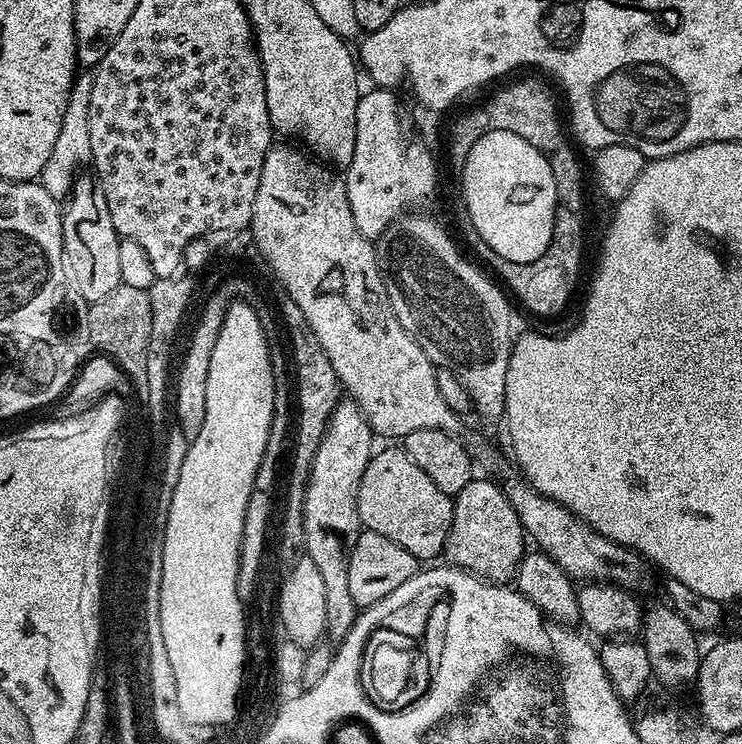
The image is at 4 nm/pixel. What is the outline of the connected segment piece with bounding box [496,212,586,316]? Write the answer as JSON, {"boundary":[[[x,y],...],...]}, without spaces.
{"boundary":[[[560,212],[560,224],[556,224],[556,244],[552,244],[552,252],[548,252],[548,256],[544,256],[540,264],[532,264],[532,268],[500,268],[496,276],[504,272],[500,280],[506,282],[507,291],[513,297],[516,295],[520,299],[522,307],[529,308],[536,316],[556,316],[571,302],[572,291],[580,280],[580,263],[584,260],[584,234],[586,234],[586,224],[576,224],[576,216]]]}

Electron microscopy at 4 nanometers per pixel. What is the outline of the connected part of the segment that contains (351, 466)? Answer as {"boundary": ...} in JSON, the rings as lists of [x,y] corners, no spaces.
{"boundary":[[[342,398],[332,411],[331,420],[327,430],[324,431],[323,438],[319,442],[319,448],[312,459],[311,470],[308,472],[308,482],[304,490],[303,500],[303,547],[307,557],[312,560],[318,570],[321,571],[322,582],[325,583],[326,593],[326,640],[334,648],[340,646],[345,640],[346,634],[353,628],[358,620],[358,609],[356,603],[350,595],[350,584],[347,581],[349,574],[348,562],[349,554],[362,530],[360,519],[358,518],[358,486],[361,485],[362,474],[365,473],[366,466],[374,455],[374,433],[368,424],[368,420],[361,414],[360,408],[355,400]]]}

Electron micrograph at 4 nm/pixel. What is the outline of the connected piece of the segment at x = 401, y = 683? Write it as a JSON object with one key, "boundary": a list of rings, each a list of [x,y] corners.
{"boundary":[[[376,618],[376,621],[371,621],[368,624],[369,634],[365,639],[365,644],[361,644],[358,648],[358,681],[357,685],[360,688],[361,695],[368,699],[369,705],[374,709],[377,714],[395,714],[400,715],[400,713],[407,713],[408,709],[411,706],[414,706],[415,703],[419,701],[427,693],[426,691],[426,660],[424,660],[424,656],[422,656],[422,652],[418,650],[418,646],[412,642],[412,640],[406,640],[404,638],[404,632],[402,630],[398,630],[396,626],[394,626],[394,620],[392,620],[392,624],[387,624],[386,621],[382,618]]]}

